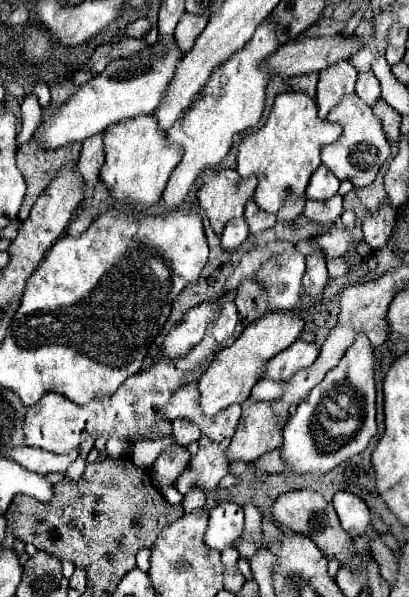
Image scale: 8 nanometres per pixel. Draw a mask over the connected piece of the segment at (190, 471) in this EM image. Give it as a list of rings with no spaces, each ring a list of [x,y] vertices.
[[[201,437],[199,439],[199,453],[191,459],[189,467],[179,475],[175,487],[185,495],[191,489],[199,487],[203,491],[217,489],[219,481],[229,473],[229,461],[227,461],[227,451],[229,439],[221,443],[211,443],[209,439]]]

